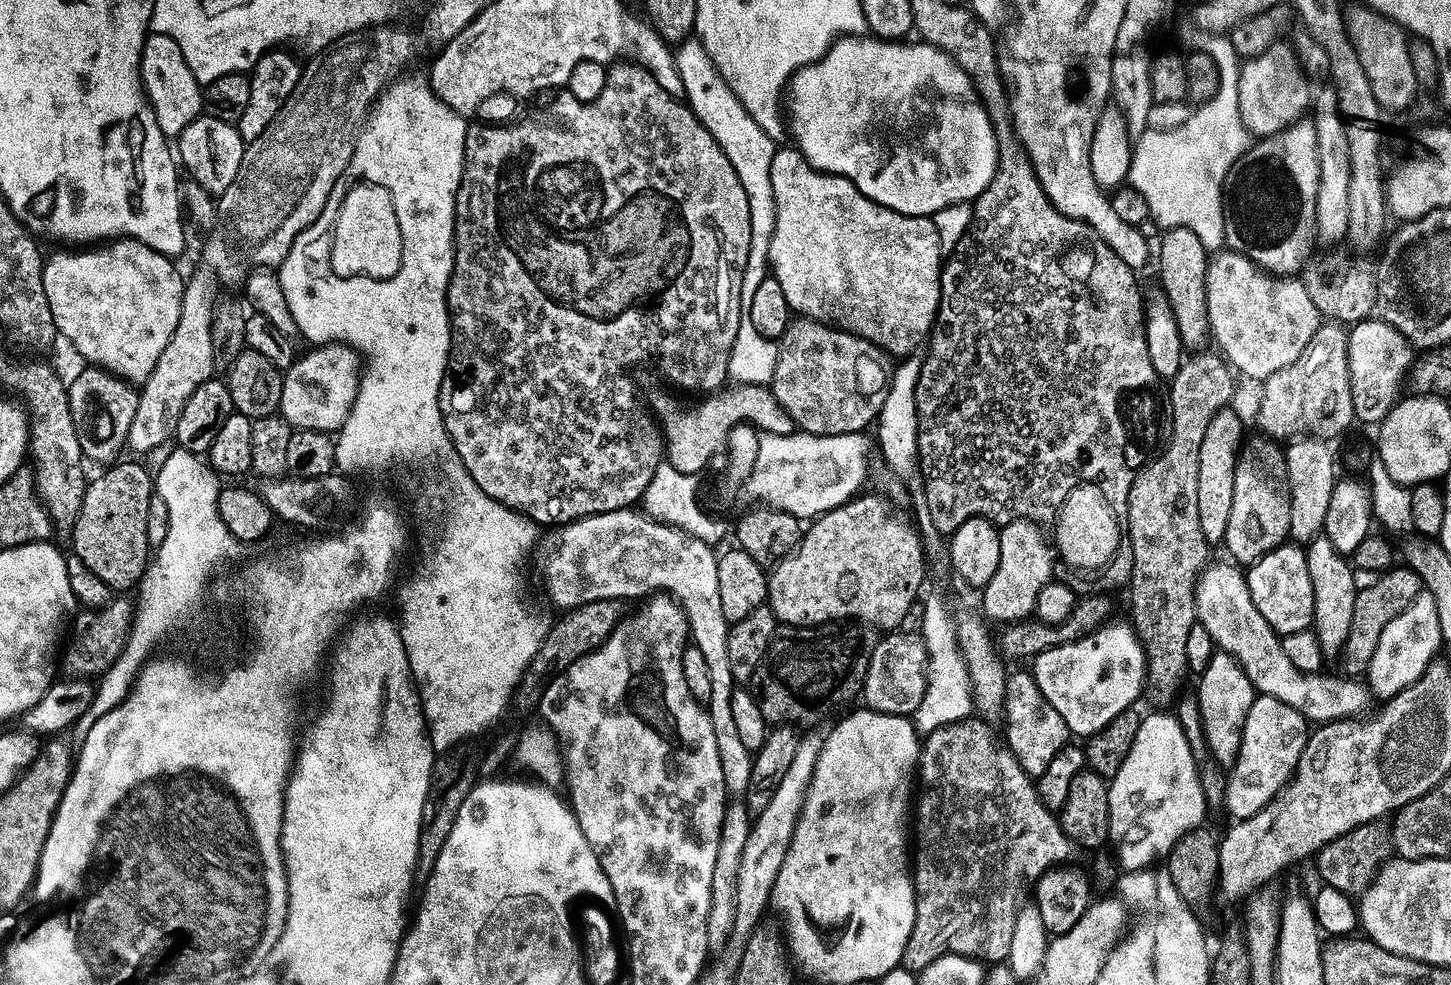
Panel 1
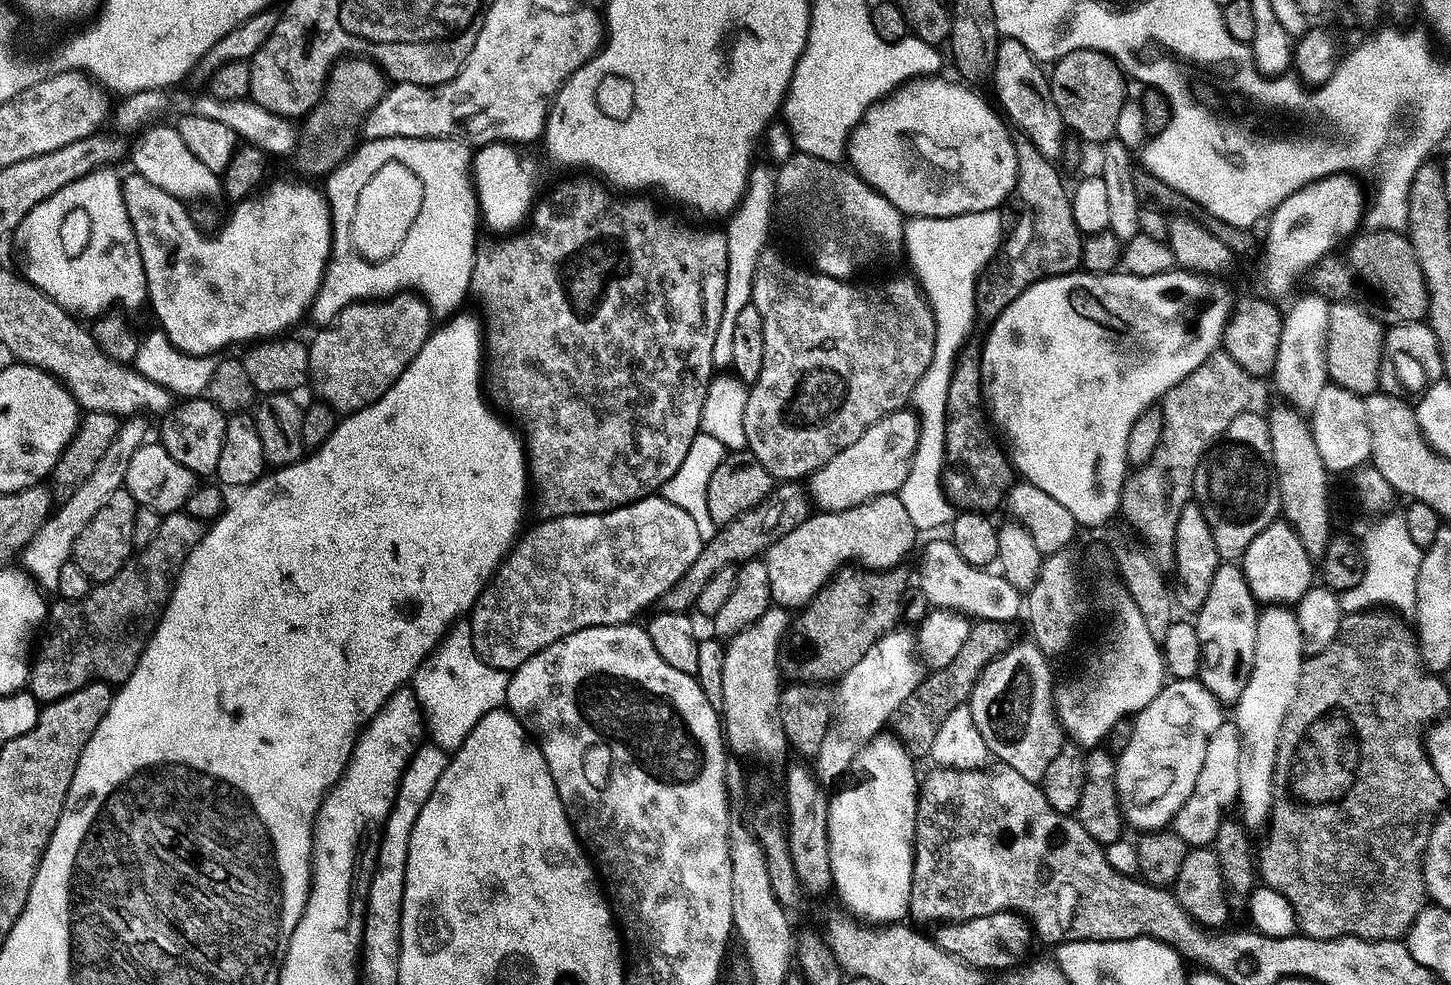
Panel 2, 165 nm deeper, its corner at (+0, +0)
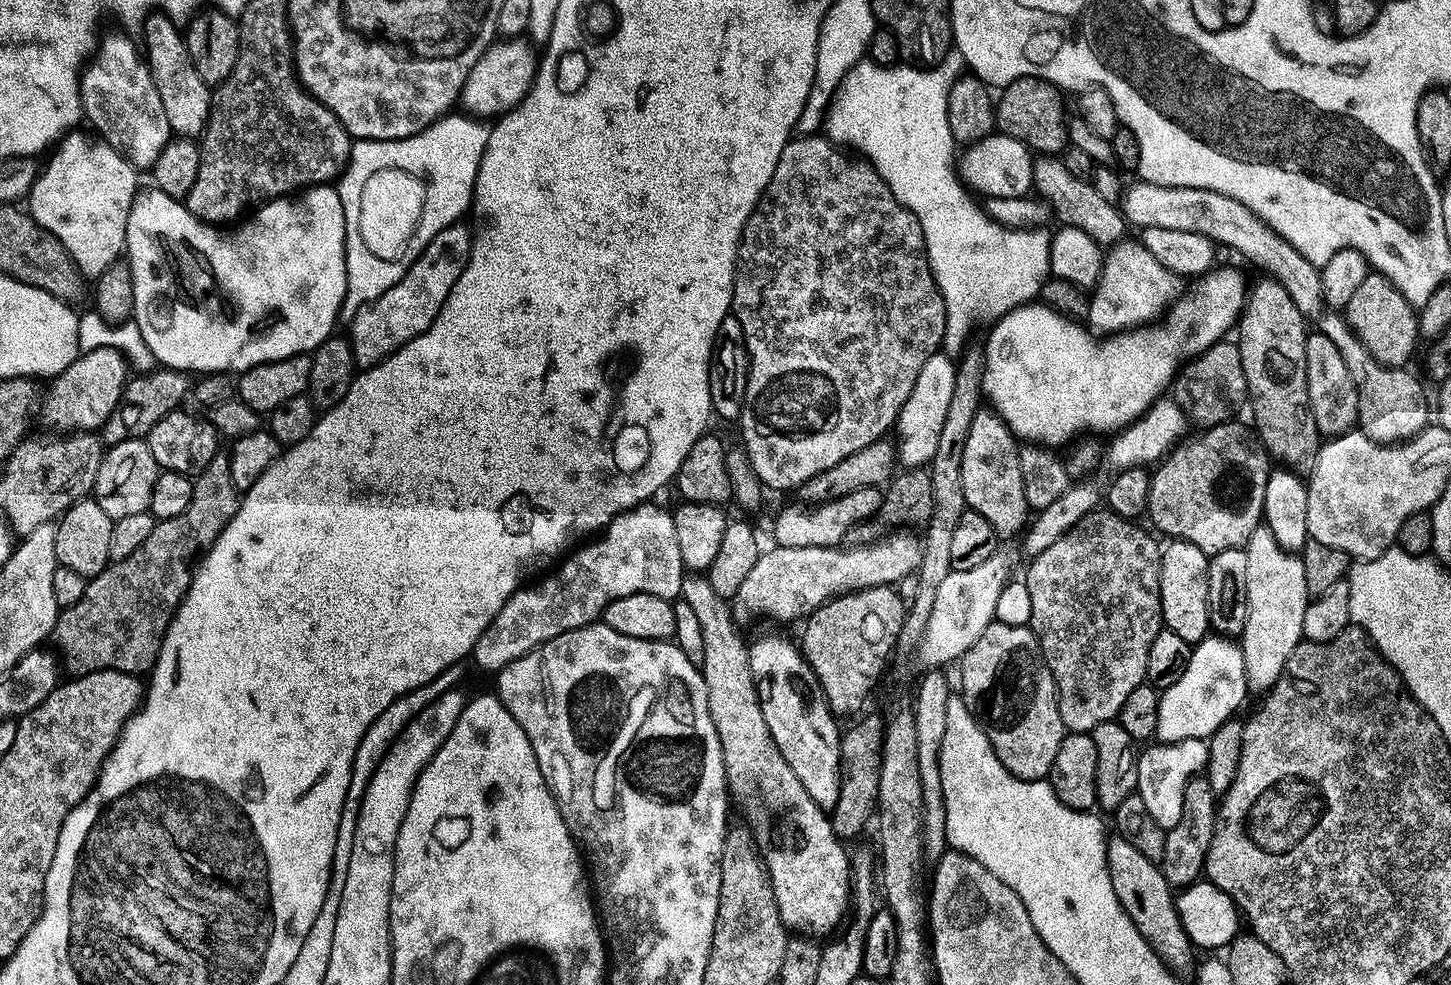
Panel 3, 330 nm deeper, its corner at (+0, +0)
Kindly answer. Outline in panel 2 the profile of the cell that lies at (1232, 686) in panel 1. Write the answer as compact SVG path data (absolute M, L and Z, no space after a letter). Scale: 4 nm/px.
M1230 562L1221 565L1195 623L1202 662L1198 678L1221 705L1238 704L1253 676L1254 662L1257 661L1259 613L1259 603L1249 588L1243 569Z

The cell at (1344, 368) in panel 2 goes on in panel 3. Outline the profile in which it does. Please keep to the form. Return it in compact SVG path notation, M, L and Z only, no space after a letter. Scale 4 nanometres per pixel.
M1369 274L1359 287L1346 307L1346 319L1360 335L1360 341L1387 368L1404 368L1416 352L1416 342L1421 339L1417 309L1408 303L1391 281L1379 274Z

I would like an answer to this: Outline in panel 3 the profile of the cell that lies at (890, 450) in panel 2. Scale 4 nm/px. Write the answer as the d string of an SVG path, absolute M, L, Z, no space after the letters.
M947 354L931 356L918 374L918 386L906 402L898 421L898 460L905 469L927 469L938 451L942 430L945 429L950 402L953 401L957 365Z

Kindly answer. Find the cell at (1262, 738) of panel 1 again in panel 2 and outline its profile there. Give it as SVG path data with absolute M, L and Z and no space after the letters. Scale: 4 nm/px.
M1225 722L1214 734L1206 754L1206 766L1198 782L1195 794L1184 809L1176 815L1174 831L1188 843L1189 849L1207 848L1215 845L1220 834L1220 827L1226 822L1228 811L1237 807L1240 800L1240 771L1244 762L1244 742L1237 725Z

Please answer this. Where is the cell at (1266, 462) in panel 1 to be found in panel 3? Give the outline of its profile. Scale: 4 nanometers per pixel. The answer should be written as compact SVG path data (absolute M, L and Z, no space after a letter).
M1229 422L1205 431L1201 440L1193 444L1177 447L1155 469L1152 476L1152 489L1148 495L1147 515L1152 516L1156 523L1157 533L1165 532L1173 541L1185 540L1198 546L1209 557L1222 554L1223 551L1243 549L1254 534L1256 528L1261 527L1266 506L1266 488L1274 469L1273 461L1257 433L1244 424Z

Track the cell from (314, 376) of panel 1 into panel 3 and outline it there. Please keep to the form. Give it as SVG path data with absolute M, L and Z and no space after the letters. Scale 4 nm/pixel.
M458 223L442 230L442 234L432 239L427 250L411 261L409 272L393 289L358 310L350 323L350 339L354 358L361 369L378 366L434 326L438 314L442 314L442 306L446 306L446 298L450 298L454 286L458 286L458 278L462 278L472 257L474 236L464 227L463 223Z

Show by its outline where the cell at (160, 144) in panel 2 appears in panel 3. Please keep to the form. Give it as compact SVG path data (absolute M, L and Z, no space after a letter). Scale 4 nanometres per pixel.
M108 36L96 61L83 69L78 84L78 99L86 120L104 132L100 134L106 143L121 152L134 166L143 162L144 152L149 161L157 160L170 141L168 122L158 111L149 85L140 81L140 68L142 72L142 56L136 53L135 46L124 36Z

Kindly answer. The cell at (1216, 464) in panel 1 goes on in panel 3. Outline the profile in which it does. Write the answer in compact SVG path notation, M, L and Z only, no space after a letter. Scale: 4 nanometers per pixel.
M1185 540L1171 541L1169 545L1163 549L1160 566L1164 627L1182 638L1183 642L1195 646L1207 640L1213 631L1208 569L1211 557Z

